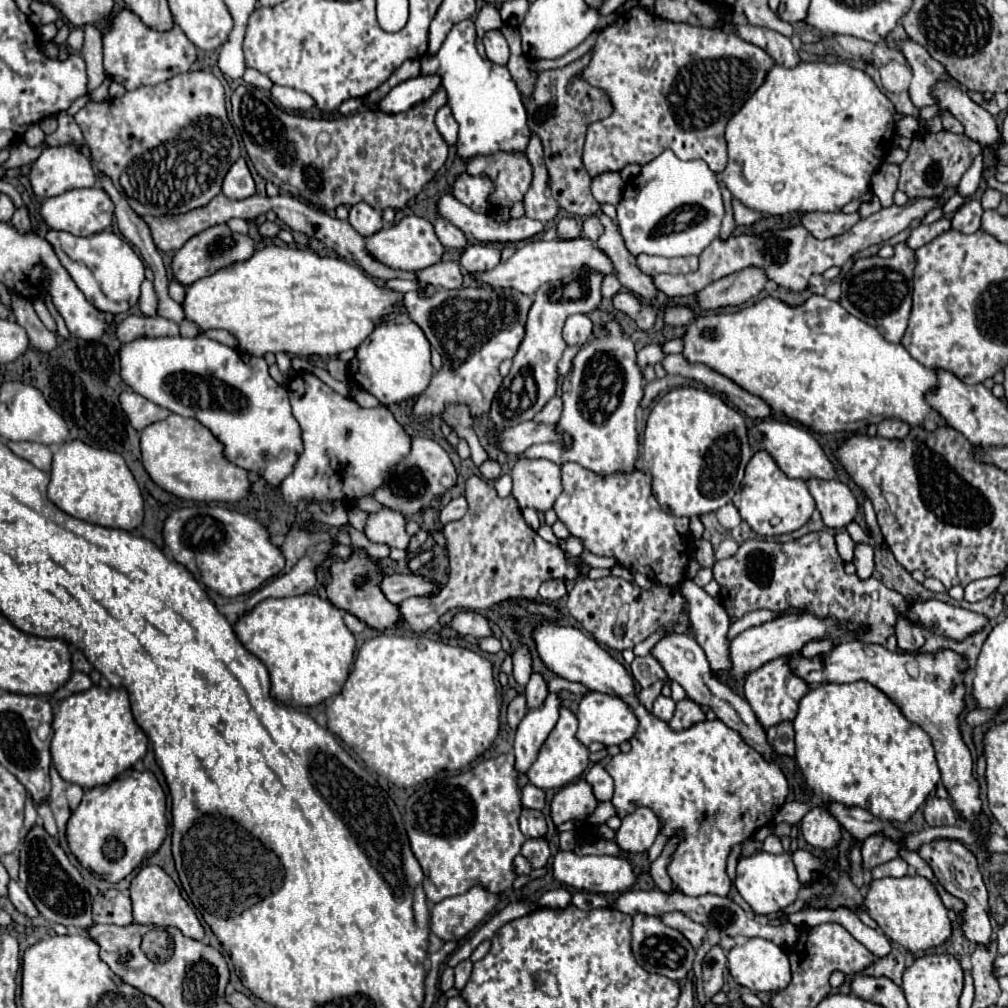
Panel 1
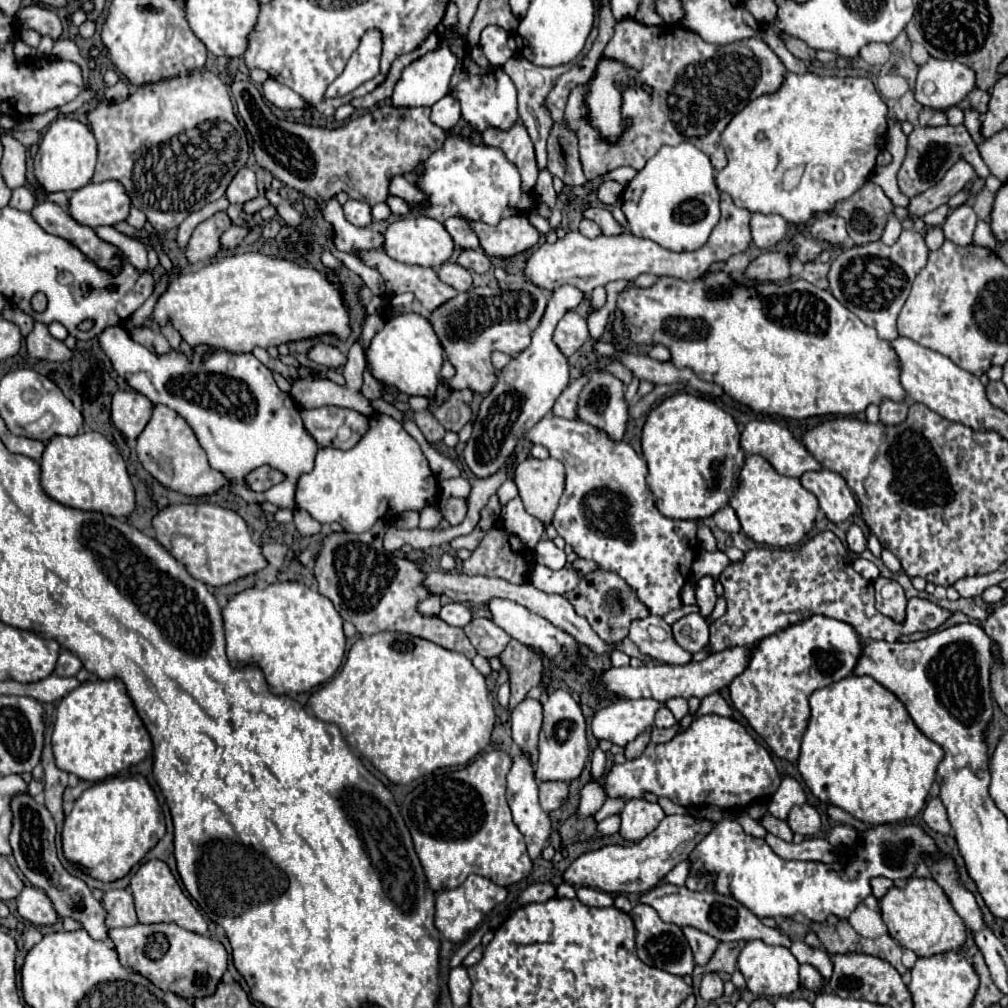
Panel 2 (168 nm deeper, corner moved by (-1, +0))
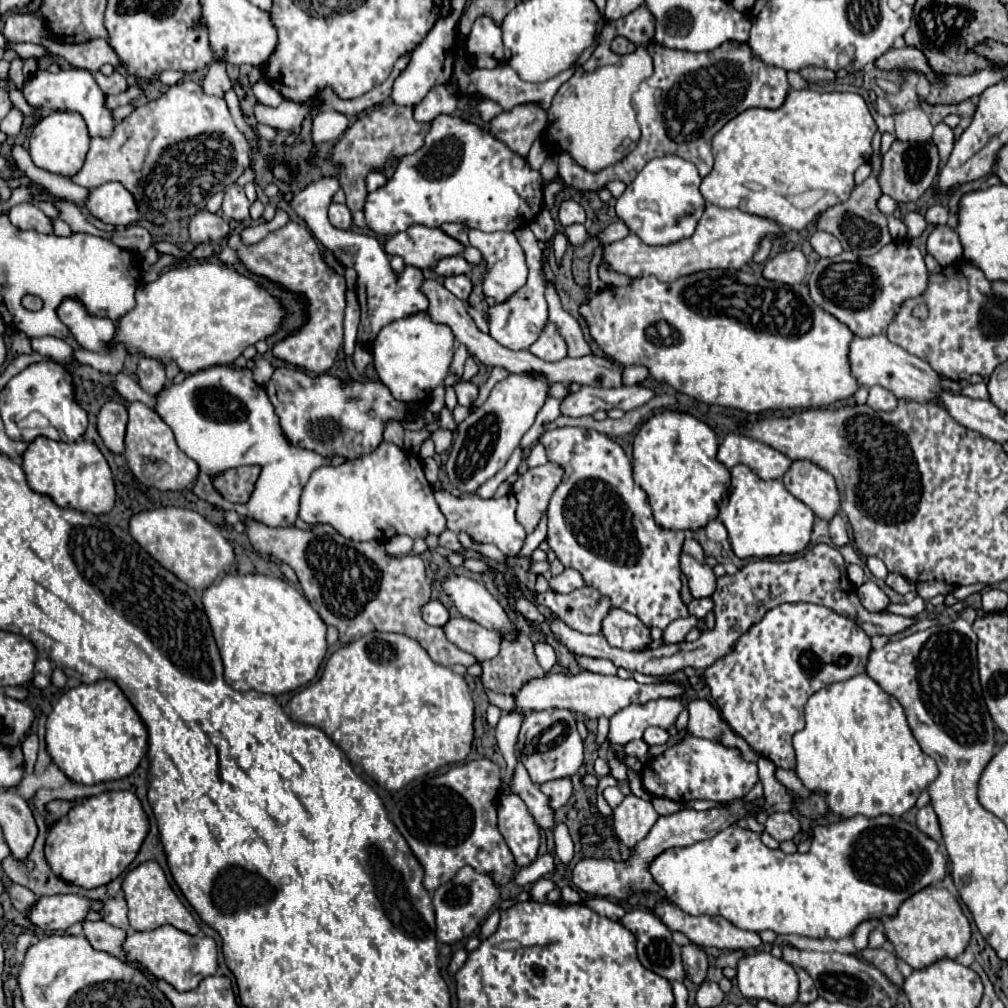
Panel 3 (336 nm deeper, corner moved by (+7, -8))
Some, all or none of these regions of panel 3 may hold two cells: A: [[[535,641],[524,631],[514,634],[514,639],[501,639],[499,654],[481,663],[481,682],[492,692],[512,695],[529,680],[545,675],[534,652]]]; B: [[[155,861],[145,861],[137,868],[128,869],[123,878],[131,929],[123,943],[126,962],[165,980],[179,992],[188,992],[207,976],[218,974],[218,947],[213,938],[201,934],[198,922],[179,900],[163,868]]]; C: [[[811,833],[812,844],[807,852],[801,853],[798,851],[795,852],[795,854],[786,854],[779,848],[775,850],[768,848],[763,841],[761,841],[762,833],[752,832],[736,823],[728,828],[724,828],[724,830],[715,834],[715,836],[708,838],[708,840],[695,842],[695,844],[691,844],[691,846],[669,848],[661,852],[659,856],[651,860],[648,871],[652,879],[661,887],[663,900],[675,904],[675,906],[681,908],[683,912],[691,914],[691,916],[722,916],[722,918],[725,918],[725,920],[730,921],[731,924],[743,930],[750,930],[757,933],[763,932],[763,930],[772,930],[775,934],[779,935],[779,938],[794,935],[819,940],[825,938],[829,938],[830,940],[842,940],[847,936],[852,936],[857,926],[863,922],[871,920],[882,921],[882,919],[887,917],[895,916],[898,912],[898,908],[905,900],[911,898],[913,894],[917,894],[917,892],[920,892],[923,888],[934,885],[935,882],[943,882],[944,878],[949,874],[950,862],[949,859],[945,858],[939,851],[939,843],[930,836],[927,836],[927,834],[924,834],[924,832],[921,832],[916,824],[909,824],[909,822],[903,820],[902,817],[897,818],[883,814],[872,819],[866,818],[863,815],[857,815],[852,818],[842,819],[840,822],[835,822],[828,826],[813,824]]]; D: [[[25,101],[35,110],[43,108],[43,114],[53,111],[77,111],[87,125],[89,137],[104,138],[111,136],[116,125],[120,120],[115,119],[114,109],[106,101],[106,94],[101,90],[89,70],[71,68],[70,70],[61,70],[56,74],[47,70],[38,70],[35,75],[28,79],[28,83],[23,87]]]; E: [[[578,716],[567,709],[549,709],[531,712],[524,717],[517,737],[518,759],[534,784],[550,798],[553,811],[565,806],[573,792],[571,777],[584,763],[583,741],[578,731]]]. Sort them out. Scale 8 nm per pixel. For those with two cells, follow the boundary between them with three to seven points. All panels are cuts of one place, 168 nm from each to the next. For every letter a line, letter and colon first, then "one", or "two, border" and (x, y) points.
A: one
B: two, border (131, 931), (153, 929), (159, 925), (170, 924), (188, 933), (200, 934)
C: one
D: one
E: two, border (570, 777), (558, 777), (549, 781), (543, 781), (539, 785)

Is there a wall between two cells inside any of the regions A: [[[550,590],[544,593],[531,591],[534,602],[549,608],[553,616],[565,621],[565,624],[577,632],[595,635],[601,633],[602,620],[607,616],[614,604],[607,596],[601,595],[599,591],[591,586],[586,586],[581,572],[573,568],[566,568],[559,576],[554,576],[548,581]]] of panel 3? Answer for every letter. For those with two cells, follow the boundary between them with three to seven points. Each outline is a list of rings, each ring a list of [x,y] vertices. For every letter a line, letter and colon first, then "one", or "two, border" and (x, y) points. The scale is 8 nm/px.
A: two, border (585, 585), (568, 593), (558, 593), (550, 590)

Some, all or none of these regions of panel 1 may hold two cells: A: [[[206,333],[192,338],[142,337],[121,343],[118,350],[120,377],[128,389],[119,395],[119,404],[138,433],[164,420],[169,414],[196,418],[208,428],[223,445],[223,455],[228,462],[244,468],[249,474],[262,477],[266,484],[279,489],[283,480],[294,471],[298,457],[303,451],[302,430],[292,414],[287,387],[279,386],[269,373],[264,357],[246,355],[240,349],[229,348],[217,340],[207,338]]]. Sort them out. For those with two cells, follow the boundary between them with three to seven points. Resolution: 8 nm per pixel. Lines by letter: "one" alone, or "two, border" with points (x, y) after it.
A: two, border (128, 388), (161, 405), (170, 413)

